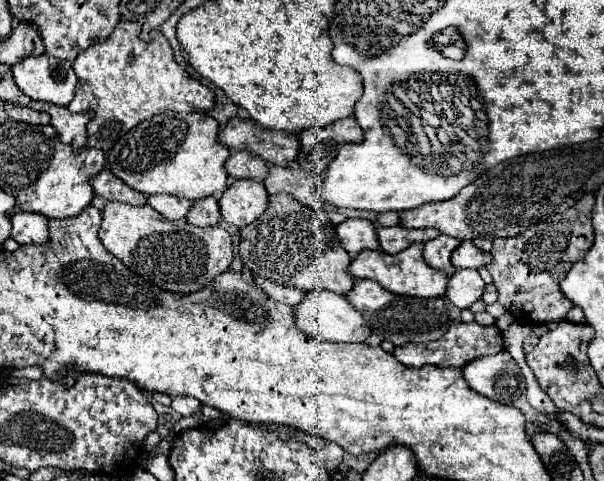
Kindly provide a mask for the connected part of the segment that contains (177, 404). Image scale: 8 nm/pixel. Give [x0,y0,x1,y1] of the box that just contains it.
[171,398,201,416]

